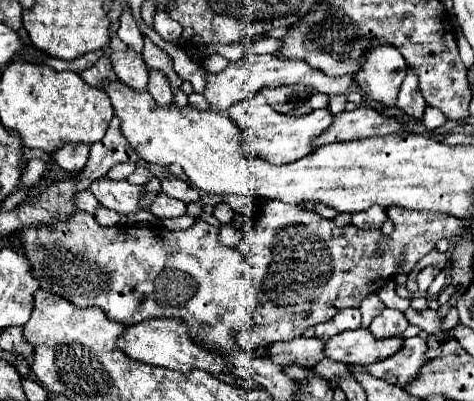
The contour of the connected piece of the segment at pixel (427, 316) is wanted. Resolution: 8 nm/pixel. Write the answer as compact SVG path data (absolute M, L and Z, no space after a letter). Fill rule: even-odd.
M408 308L404 314L406 314L410 324L416 324L420 330L428 332L430 336L440 338L440 340L452 340L452 330L442 328L444 318L436 310L432 310L432 308L426 308L426 310Z

